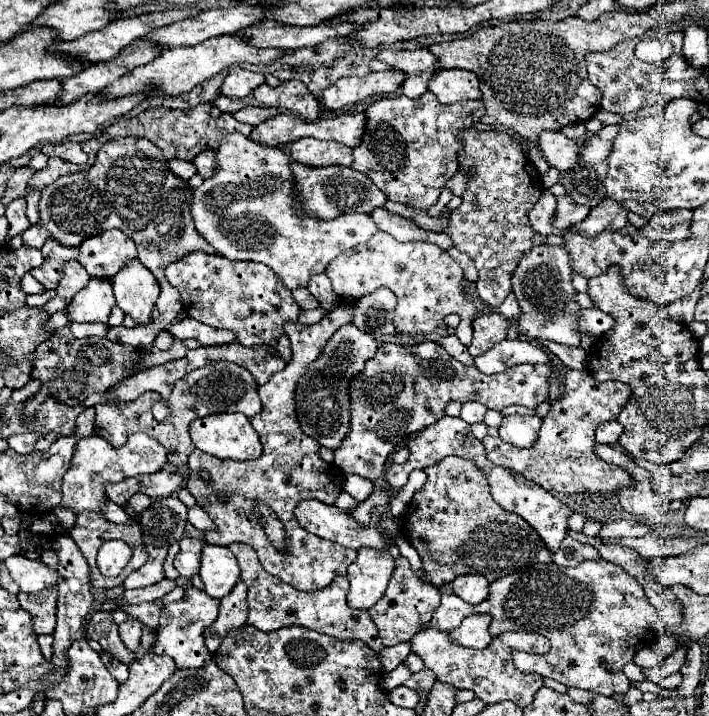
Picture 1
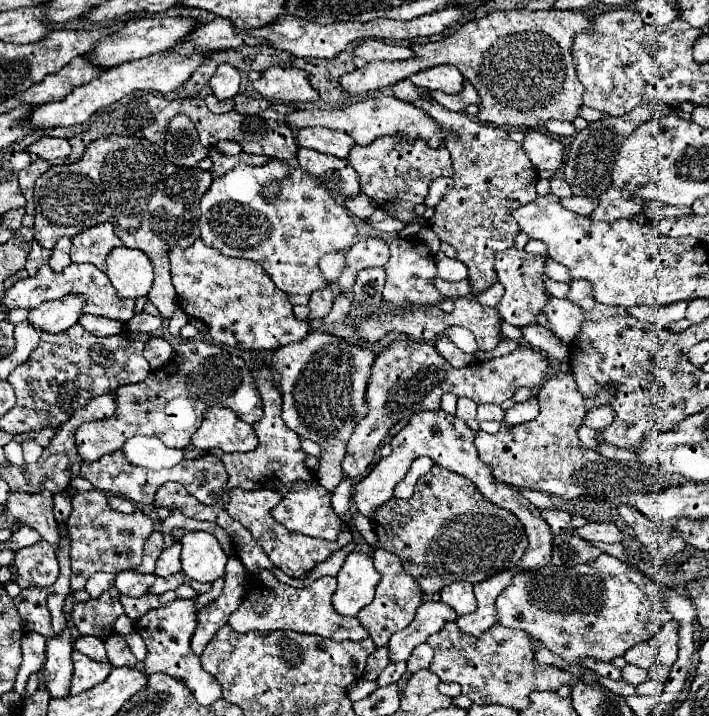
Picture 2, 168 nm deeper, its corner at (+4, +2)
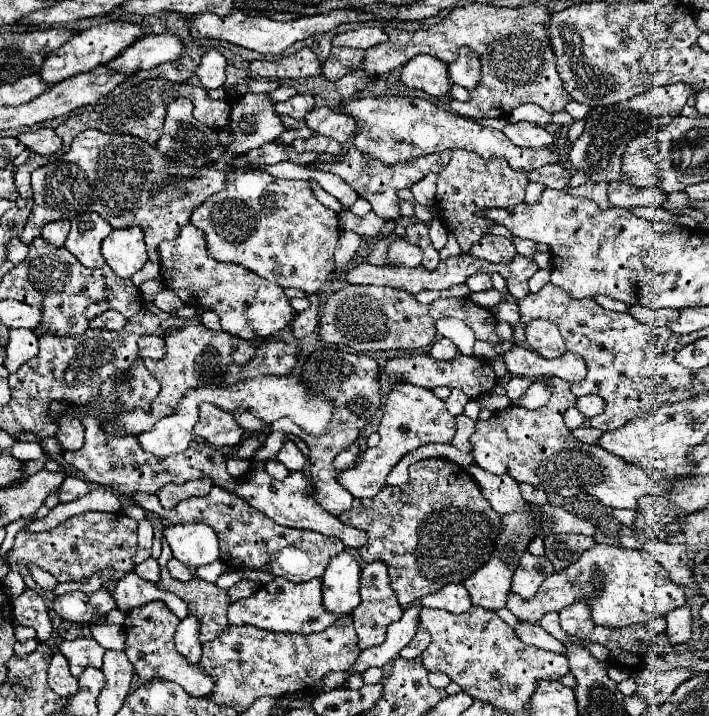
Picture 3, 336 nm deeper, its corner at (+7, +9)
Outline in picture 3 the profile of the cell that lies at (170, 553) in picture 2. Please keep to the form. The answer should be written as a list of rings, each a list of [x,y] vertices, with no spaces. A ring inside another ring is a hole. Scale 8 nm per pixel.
[[[149,558],[149,560],[145,560],[143,564],[139,564],[139,566],[135,568],[135,572],[137,572],[141,578],[157,584],[157,582],[159,582],[159,572],[161,572],[161,568],[159,568],[159,562],[157,562],[155,558]]]

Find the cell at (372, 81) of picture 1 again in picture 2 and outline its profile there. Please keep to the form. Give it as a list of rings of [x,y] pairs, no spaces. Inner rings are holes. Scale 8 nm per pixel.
[[[490,11],[488,15],[480,19],[472,19],[466,25],[462,25],[454,35],[444,37],[434,43],[414,43],[410,49],[416,57],[406,61],[370,61],[362,69],[356,69],[340,79],[342,87],[348,93],[366,93],[372,89],[394,85],[396,81],[408,79],[412,73],[424,71],[434,65],[450,63],[476,87],[476,91],[482,97],[482,107],[476,115],[478,121],[492,123],[496,127],[544,127],[548,119],[558,121],[574,121],[578,115],[578,109],[582,107],[582,93],[584,85],[576,79],[574,63],[572,63],[572,37],[576,33],[588,31],[590,19],[582,15],[580,11]]]

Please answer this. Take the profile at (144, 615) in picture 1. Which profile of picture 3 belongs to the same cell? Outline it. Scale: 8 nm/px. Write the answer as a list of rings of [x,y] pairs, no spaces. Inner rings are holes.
[[[29,564],[27,568],[30,571],[33,579],[42,589],[49,591],[58,584],[57,580],[55,580],[55,578],[51,576],[51,574],[43,571],[43,569],[39,568],[38,566],[33,566],[32,564]]]

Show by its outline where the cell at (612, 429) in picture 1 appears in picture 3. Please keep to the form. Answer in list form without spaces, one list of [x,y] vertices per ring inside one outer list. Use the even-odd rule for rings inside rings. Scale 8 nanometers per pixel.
[[[581,396],[581,398],[577,398],[575,408],[583,416],[593,418],[593,416],[597,416],[597,414],[601,414],[605,410],[605,400],[601,396]]]

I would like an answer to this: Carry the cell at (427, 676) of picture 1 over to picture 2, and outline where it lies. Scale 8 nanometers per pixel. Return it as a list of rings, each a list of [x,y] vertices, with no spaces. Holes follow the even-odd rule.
[[[418,645],[418,647],[412,651],[412,655],[408,657],[408,661],[406,661],[408,671],[414,673],[416,669],[428,669],[428,665],[430,665],[430,661],[432,661],[432,655],[434,655],[434,651],[432,651],[430,645]]]

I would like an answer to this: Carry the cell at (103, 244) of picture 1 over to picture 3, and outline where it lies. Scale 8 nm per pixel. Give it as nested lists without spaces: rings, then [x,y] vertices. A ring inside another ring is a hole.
[[[97,212],[75,216],[71,220],[71,232],[65,240],[65,248],[71,250],[71,254],[83,266],[101,268],[105,264],[105,258],[101,254],[101,242],[111,232],[113,228]]]

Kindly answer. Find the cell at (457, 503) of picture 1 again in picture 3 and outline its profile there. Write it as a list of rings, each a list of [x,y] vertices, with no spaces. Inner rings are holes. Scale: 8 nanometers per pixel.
[[[427,458],[413,464],[409,468],[409,482],[403,488],[385,486],[373,498],[353,500],[353,508],[341,514],[339,520],[367,532],[367,544],[359,548],[361,558],[365,562],[383,560],[389,566],[391,586],[403,608],[407,604],[421,600],[427,594],[437,592],[445,584],[463,582],[465,578],[469,578],[477,568],[481,568],[489,560],[491,552],[495,550],[495,538],[501,530],[501,514],[491,510],[477,482],[473,482],[467,472],[463,474],[461,466],[441,458]],[[455,526],[459,526],[459,534],[449,534],[455,530]],[[475,534],[481,534],[481,536],[475,536]],[[449,548],[455,552],[449,552]]]

